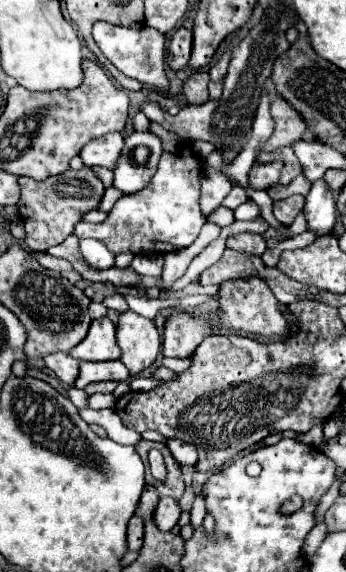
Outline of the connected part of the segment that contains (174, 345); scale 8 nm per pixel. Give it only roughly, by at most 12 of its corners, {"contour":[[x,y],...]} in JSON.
{"contour":[[174,310],[164,326],[162,354],[190,358],[210,324]]}

